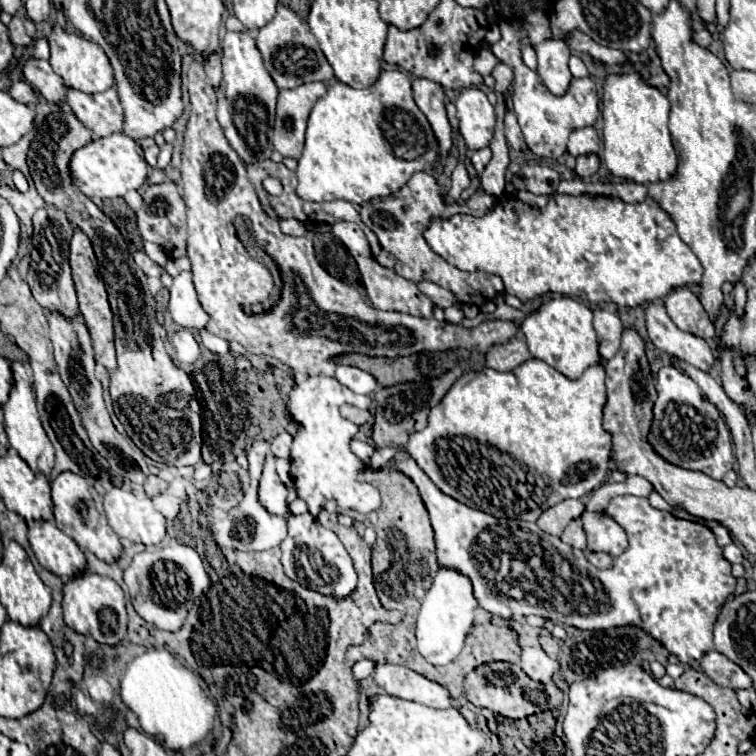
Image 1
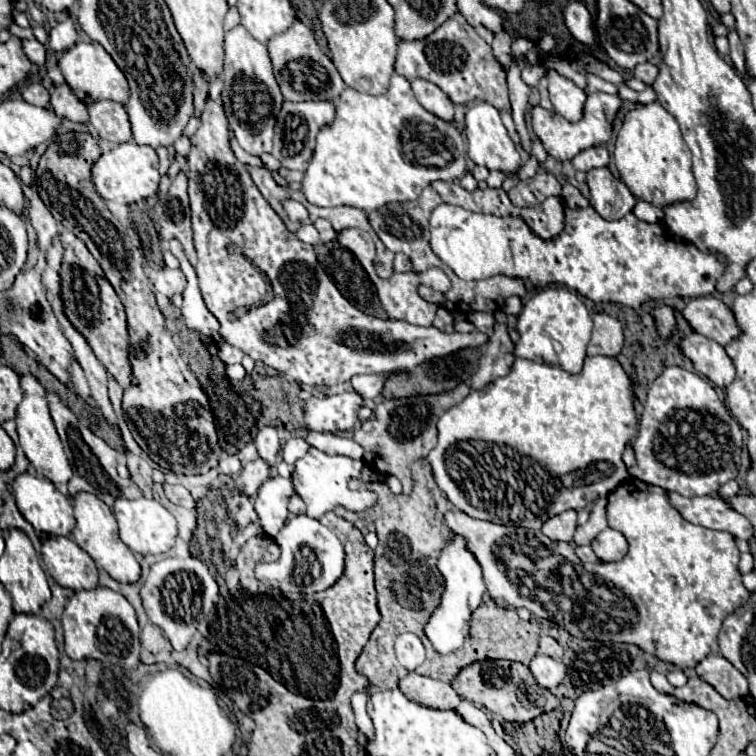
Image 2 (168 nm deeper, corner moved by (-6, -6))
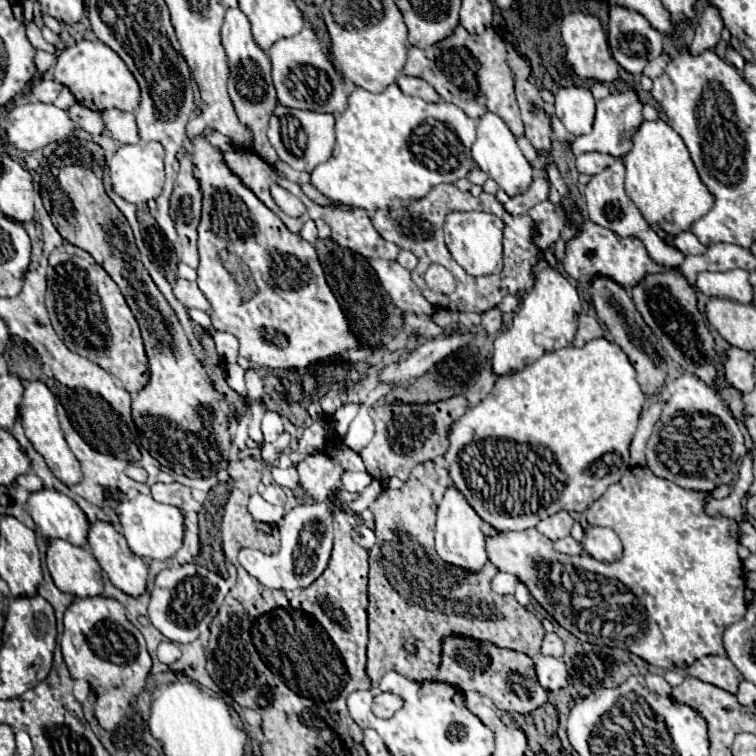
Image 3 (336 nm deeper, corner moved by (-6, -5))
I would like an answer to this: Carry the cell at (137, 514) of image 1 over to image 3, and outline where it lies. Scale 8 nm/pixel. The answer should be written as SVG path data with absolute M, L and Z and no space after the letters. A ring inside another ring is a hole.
M140 493L134 499L122 501L118 505L116 513L118 513L120 525L122 525L122 533L124 533L126 541L128 541L128 547L136 555L164 561L168 557L174 557L176 551L180 549L182 533L184 533L184 517L182 517L182 511L178 507L158 503L150 495Z

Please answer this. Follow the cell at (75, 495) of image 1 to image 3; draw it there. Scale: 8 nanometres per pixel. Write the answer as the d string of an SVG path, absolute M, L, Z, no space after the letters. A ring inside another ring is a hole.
M102 519L90 523L90 527L88 527L88 549L96 557L96 561L100 563L100 567L108 575L108 579L118 589L122 589L124 593L128 593L132 597L138 597L138 595L144 593L146 581L148 581L148 565L144 563L142 557L138 557L136 553L130 551L124 535L118 529L114 529L112 523L102 521Z

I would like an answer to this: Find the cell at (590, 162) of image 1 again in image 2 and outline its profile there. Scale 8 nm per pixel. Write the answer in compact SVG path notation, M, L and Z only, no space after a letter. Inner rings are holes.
M608 168L590 170L586 182L590 188L590 206L604 220L620 220L632 212L634 204L626 204L630 190L618 178L614 178Z

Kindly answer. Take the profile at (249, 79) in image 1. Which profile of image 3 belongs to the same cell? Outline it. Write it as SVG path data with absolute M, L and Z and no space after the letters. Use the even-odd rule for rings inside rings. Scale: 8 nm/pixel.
M228 9L224 27L222 27L222 45L228 55L230 65L230 79L228 79L228 93L232 99L232 105L238 113L238 119L242 125L246 125L254 137L254 143L266 141L266 129L270 121L270 113L274 113L278 105L278 97L274 93L274 83L270 77L270 59L268 55L256 45L252 33L250 33L250 21L240 9Z

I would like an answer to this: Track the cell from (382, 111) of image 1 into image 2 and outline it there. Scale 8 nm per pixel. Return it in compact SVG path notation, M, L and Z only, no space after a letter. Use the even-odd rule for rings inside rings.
M394 74L392 76L392 82L390 82L390 88L386 94L382 96L370 96L370 94L362 94L358 90L352 90L352 88L346 88L340 98L334 102L336 106L336 118L330 126L322 128L320 134L318 134L318 140L316 140L316 150L314 150L314 156L310 160L310 166L304 174L304 180L302 180L302 192L306 194L308 202L314 204L314 206L354 206L354 208L360 208L360 210L366 210L366 212L372 212L372 210L378 210L380 206L384 204L390 204L390 202L406 202L406 200L416 200L420 196L420 192L434 180L458 180L460 176L466 174L466 142L464 142L464 128L462 126L456 126L454 122L446 122L434 114L430 114L428 110L424 110L420 106L420 102L416 100L412 88L410 88L410 82L406 78L402 78L400 74Z

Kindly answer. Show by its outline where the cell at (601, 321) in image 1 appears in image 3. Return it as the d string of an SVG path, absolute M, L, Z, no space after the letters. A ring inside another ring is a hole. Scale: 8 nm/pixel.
M582 313L582 315L580 315L580 327L578 327L578 335L576 335L576 339L574 339L574 345L576 345L576 347L582 347L582 345L586 345L588 341L598 339L598 337L604 337L602 325L598 323L596 317Z

